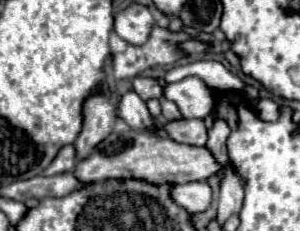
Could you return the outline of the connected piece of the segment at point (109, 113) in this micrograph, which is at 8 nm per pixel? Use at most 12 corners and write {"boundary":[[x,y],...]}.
{"boundary":[[93,94],[83,106],[83,130],[75,140],[85,160],[115,124],[109,94]]}

